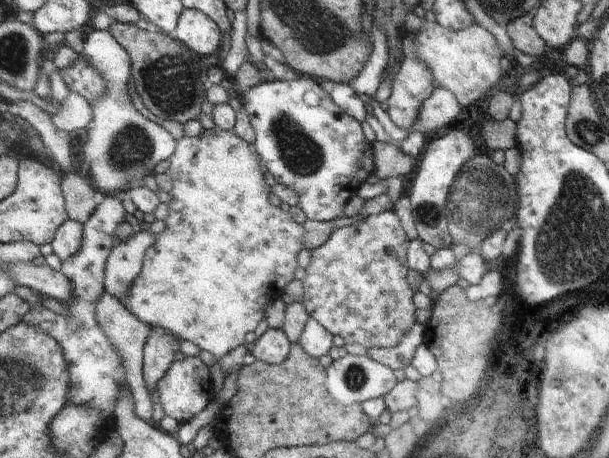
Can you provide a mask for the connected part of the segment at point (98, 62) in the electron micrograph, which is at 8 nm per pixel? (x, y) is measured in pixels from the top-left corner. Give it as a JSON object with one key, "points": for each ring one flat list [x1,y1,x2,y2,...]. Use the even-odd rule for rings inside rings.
{"points":[[93,30,87,35,83,57,103,74,107,82,107,93,99,96,91,105,92,124,86,129,82,150,84,162,88,165,92,185,102,196,122,196,130,191,132,181,142,181,154,174,158,163,171,159,177,151,177,140,156,120,144,115,130,99,128,82,131,81,132,61,109,31]]}

